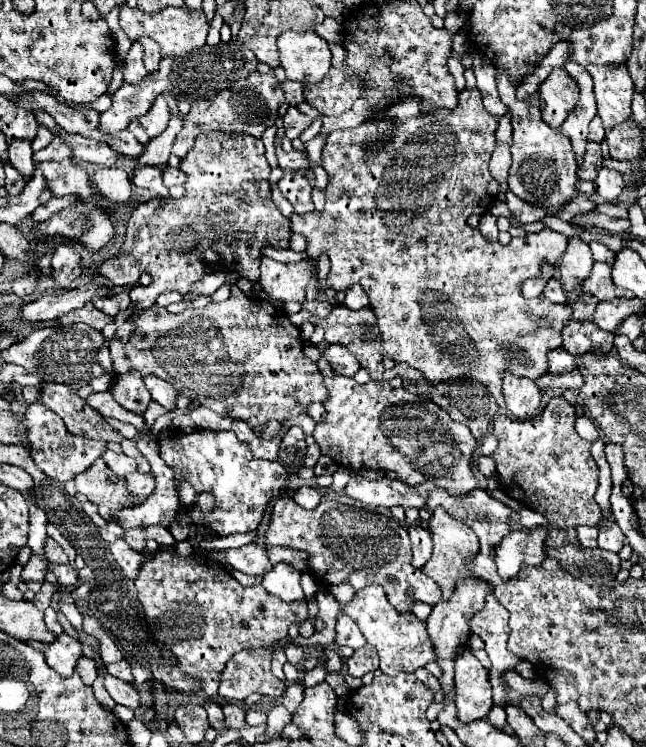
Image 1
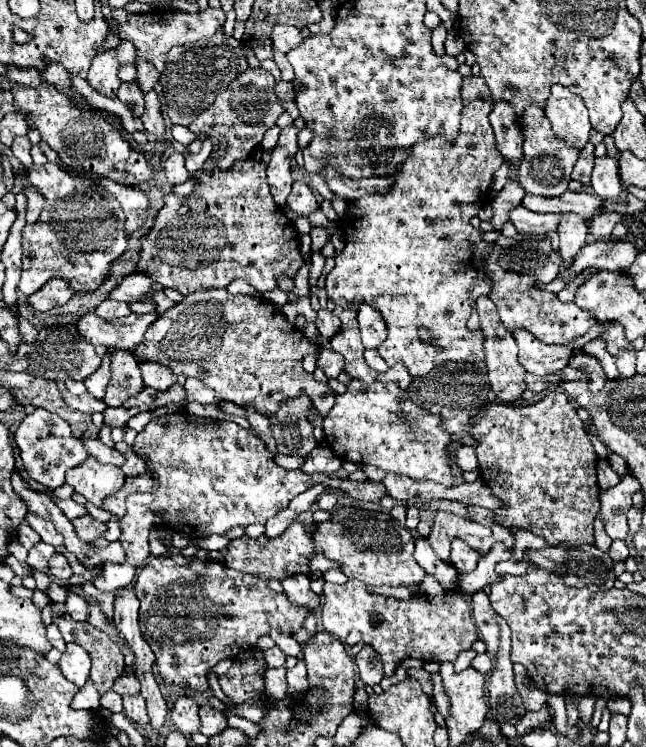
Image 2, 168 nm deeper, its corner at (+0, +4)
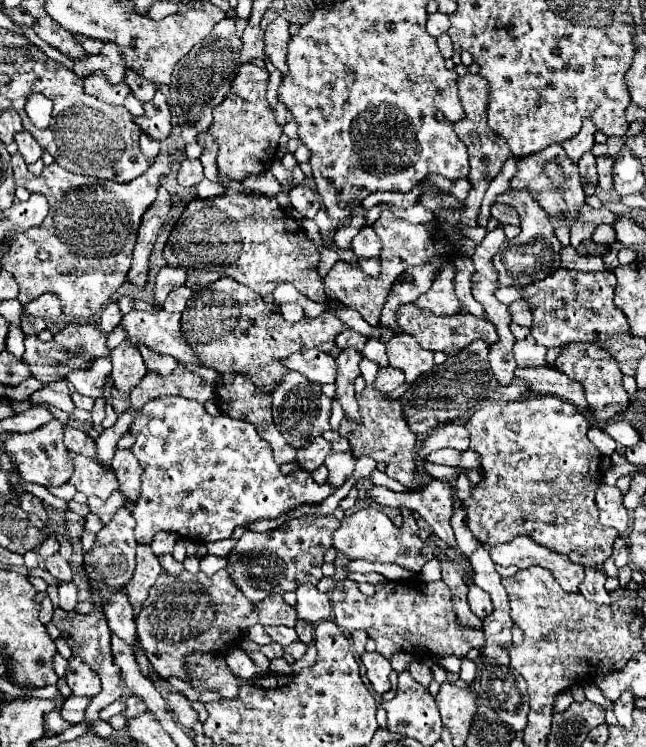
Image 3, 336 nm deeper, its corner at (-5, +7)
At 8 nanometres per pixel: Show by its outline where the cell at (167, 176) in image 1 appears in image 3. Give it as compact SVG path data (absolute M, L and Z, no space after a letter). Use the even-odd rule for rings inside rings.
M188 158L182 160L176 178L178 178L178 184L180 184L180 186L188 186L188 188L196 186L196 184L204 178L200 160L188 160Z

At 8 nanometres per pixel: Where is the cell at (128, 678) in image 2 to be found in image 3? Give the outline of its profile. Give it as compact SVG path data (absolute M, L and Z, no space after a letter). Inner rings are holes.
M128 696L126 698L126 710L124 710L126 718L134 718L134 716L140 716L144 712L146 712L146 706L138 700L138 696Z

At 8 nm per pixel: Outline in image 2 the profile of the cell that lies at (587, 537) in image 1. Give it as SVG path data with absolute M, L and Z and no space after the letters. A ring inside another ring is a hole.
M614 540L610 546L609 555L614 562L625 561L629 557L629 549L624 541Z

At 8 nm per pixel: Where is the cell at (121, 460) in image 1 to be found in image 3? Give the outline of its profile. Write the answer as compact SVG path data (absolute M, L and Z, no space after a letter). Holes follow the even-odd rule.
M66 426L64 428L64 444L66 444L66 448L70 452L94 458L94 440L86 432L82 432L82 430Z

